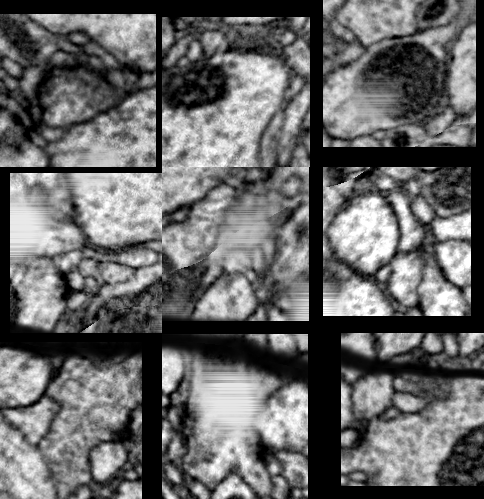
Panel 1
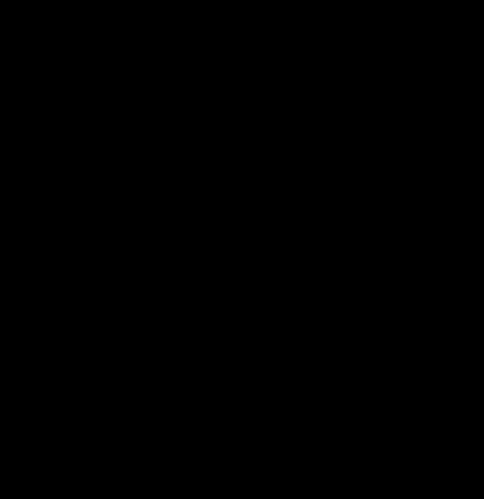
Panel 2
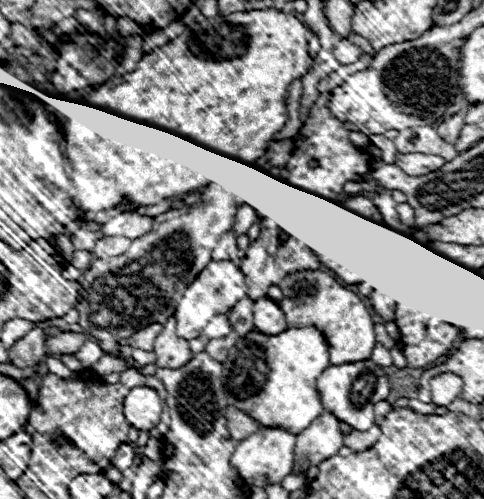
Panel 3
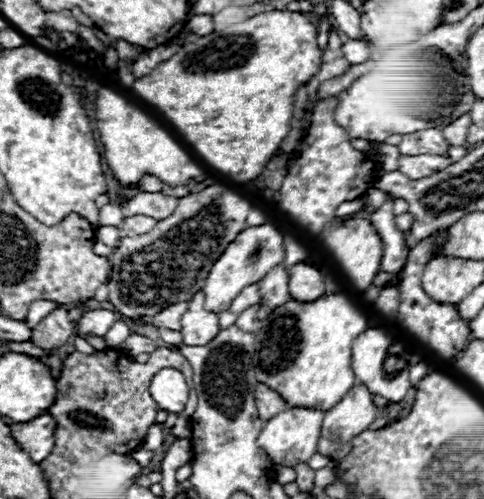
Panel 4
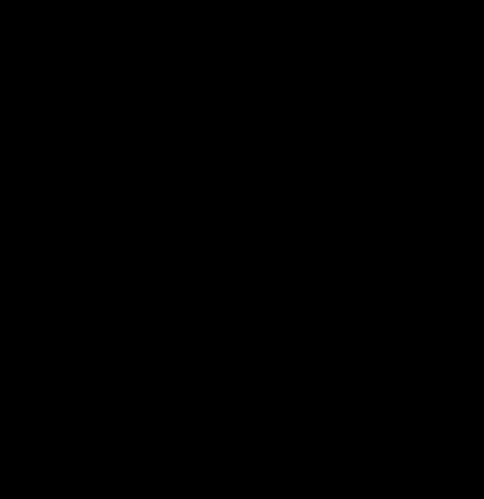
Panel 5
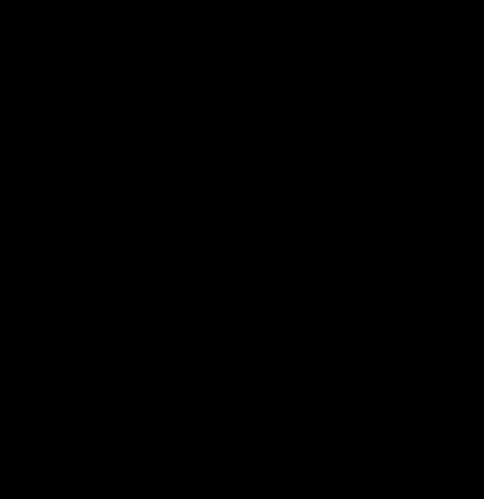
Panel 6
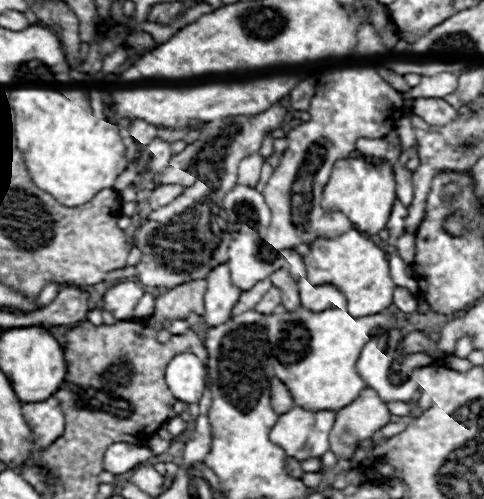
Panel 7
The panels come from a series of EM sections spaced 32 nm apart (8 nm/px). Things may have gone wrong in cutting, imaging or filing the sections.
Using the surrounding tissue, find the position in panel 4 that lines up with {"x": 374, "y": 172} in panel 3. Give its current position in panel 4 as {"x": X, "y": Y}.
{"x": 374, "y": 183}

